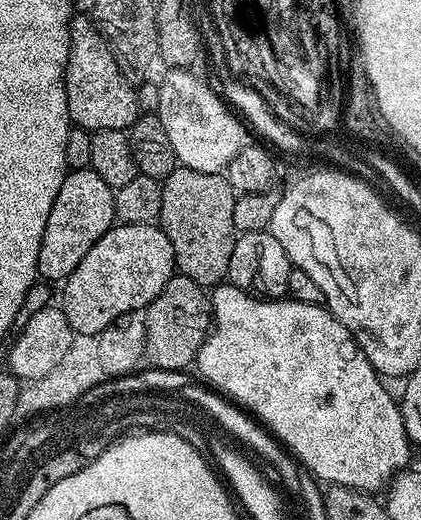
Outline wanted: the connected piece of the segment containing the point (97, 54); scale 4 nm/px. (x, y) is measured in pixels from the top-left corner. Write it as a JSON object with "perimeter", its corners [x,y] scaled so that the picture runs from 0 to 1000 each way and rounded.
{"perimeter":[[[176,31],[166,38],[166,106],[157,125],[157,183],[169,237],[216,254],[228,250],[295,250],[333,223],[321,167],[285,138],[261,88],[223,50],[211,31]]]}

